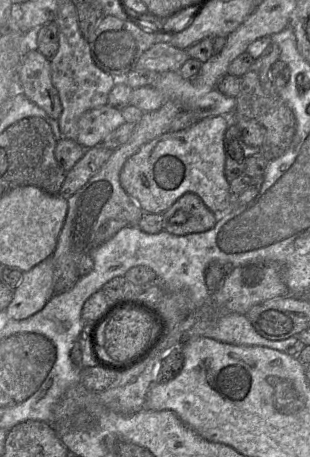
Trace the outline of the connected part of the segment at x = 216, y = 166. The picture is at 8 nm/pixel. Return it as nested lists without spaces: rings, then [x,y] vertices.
[[[207,117],[189,128],[159,135],[125,162],[120,172],[121,186],[144,213],[162,214],[186,193],[198,195],[216,215],[225,213],[233,201],[225,176],[224,135],[229,123],[229,117]]]

